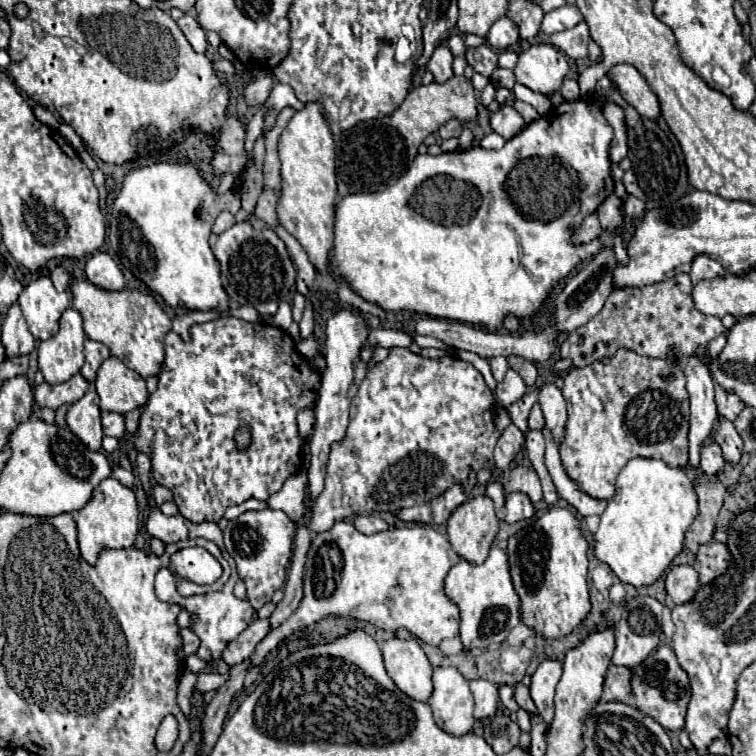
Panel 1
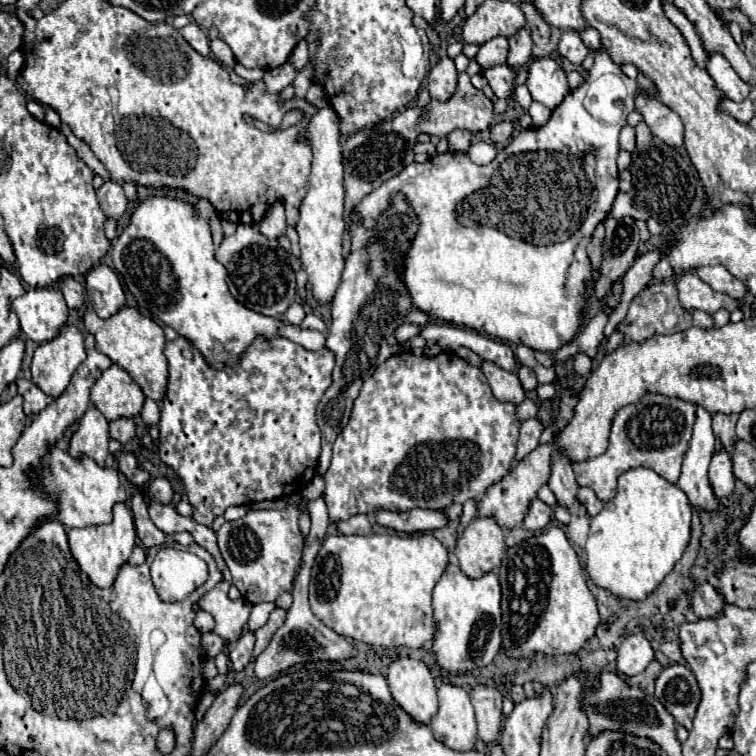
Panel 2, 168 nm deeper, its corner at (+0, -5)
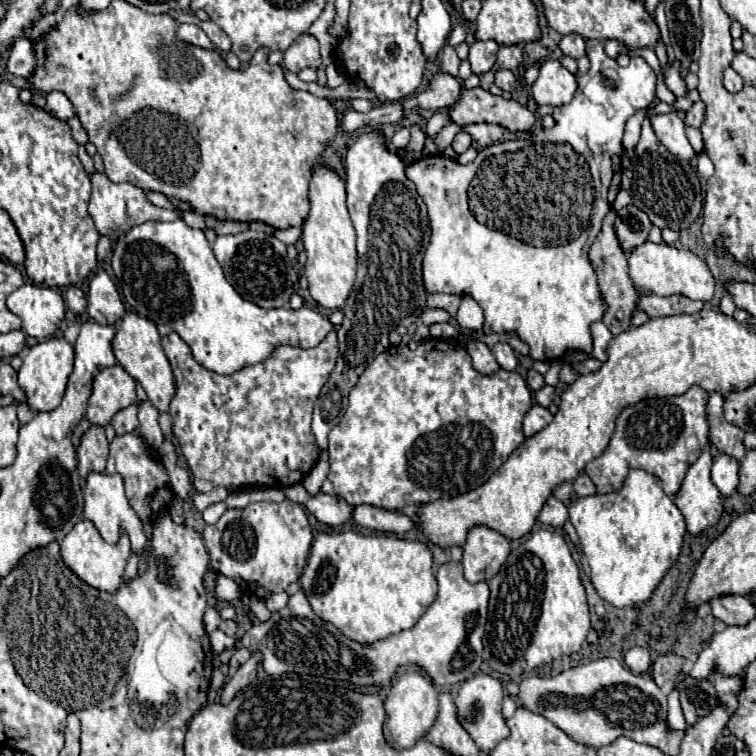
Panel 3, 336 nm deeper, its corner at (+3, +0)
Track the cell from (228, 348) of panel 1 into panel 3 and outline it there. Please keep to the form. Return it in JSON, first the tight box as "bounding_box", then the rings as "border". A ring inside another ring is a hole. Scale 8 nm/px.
{"bounding_box":[162,330,338,492],"border":[[[334,330],[318,346],[308,350],[280,344],[264,362],[246,366],[230,376],[220,376],[202,368],[188,350],[188,344],[176,332],[162,338],[162,348],[170,360],[176,380],[176,396],[168,410],[172,416],[172,432],[190,466],[194,476],[192,484],[198,492],[212,492],[218,486],[224,486],[230,492],[244,488],[286,488],[300,484],[306,478],[320,454],[310,428],[312,406],[336,366],[338,340]]]}

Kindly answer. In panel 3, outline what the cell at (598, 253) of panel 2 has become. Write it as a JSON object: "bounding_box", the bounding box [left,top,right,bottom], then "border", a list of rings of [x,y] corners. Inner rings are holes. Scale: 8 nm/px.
{"bounding_box":[590,210,638,336],"border":[[[610,210],[606,216],[604,216],[604,222],[602,222],[602,230],[596,238],[596,242],[590,246],[590,262],[594,266],[594,272],[598,276],[598,286],[600,286],[600,292],[602,292],[602,300],[606,304],[606,312],[604,312],[604,318],[602,322],[610,328],[610,332],[614,336],[622,334],[624,330],[628,330],[628,324],[630,324],[630,316],[636,308],[636,300],[638,300],[638,294],[636,294],[636,288],[628,276],[628,262],[626,262],[626,256],[616,240],[616,234],[614,234],[614,218],[616,218],[616,212]]]}

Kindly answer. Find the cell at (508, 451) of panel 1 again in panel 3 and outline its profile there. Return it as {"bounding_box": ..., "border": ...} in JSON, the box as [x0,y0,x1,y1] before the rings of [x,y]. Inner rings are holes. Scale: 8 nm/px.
{"bounding_box":[522,404,552,436],"border":[[[534,404],[530,408],[530,412],[524,416],[524,422],[522,422],[522,432],[524,436],[534,436],[536,432],[540,432],[544,426],[548,426],[552,422],[552,414],[548,412],[548,408],[542,408],[538,404]]]}

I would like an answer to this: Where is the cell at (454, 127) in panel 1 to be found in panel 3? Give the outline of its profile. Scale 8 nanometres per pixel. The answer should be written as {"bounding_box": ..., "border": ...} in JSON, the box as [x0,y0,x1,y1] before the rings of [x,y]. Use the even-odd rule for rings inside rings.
{"bounding_box":[452,132,472,154],"border":[[[458,132],[456,134],[456,138],[454,138],[454,142],[452,142],[452,148],[456,150],[456,154],[462,154],[468,146],[472,144],[472,138],[470,138],[470,134],[464,134],[464,132]]]}

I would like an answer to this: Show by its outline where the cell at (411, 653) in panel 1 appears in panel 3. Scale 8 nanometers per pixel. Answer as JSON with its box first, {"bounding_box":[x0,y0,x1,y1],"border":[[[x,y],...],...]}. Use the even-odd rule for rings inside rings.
{"bounding_box":[384,670,438,748],"border":[[[408,670],[402,674],[396,674],[392,680],[392,688],[384,700],[386,708],[386,726],[390,732],[390,742],[394,748],[410,748],[414,746],[434,724],[438,714],[438,690],[432,686],[432,682],[418,670]]]}

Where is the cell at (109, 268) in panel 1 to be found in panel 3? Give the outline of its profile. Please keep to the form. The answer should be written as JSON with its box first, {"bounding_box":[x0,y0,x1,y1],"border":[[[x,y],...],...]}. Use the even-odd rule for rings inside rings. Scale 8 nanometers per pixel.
{"bounding_box":[86,268,124,324],"border":[[[102,268],[90,280],[86,310],[98,324],[116,324],[124,314],[120,294],[110,276]]]}

